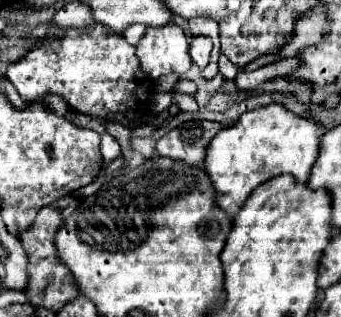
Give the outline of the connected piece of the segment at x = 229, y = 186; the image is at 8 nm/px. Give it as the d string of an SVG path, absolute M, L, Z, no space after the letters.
M269 104L241 114L241 118L233 126L223 128L207 148L205 172L215 184L217 204L235 218L251 192L275 176L293 174L299 182L307 182L319 156L321 136L323 126L317 120L297 116L283 104Z

